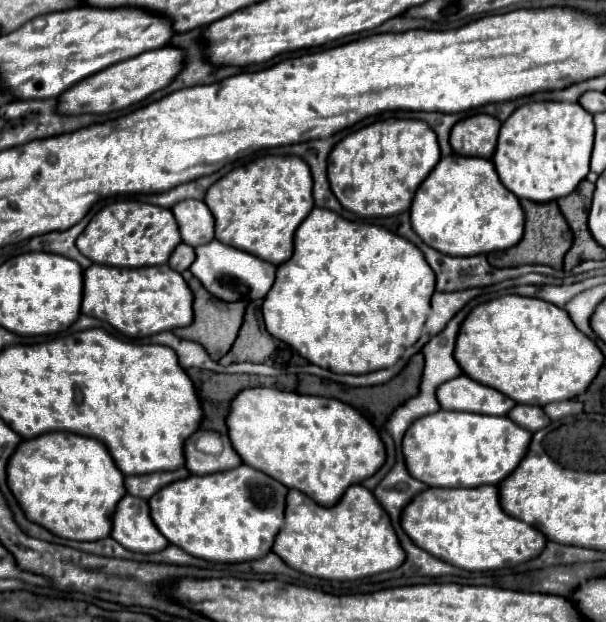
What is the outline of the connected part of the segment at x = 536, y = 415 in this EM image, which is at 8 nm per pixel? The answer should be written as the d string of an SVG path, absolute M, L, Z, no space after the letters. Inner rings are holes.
M515 405L507 415L513 423L533 433L549 423L549 417L545 417L543 409L537 405Z

